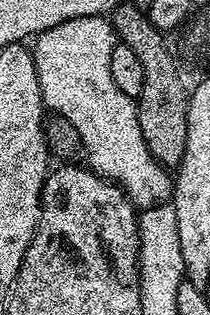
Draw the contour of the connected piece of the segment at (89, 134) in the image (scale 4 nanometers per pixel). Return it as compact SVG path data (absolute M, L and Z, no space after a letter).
M98 16L96 18L76 18L75 20L67 20L63 24L59 24L50 30L44 30L42 34L36 35L35 42L37 47L32 47L31 53L33 62L37 65L37 75L41 84L41 99L44 100L46 107L53 114L62 114L71 124L71 128L75 128L75 132L79 132L79 140L83 147L84 157L89 157L88 165L94 174L100 174L103 178L108 178L110 182L116 182L122 190L125 191L125 197L132 202L134 207L146 210L152 206L164 206L173 197L174 179L171 177L170 171L166 167L159 165L153 151L150 150L147 140L143 136L143 132L139 128L139 120L137 119L137 103L134 99L128 98L123 92L119 92L119 88L115 88L115 79L111 76L111 52L115 45L115 31L112 21L108 17Z

